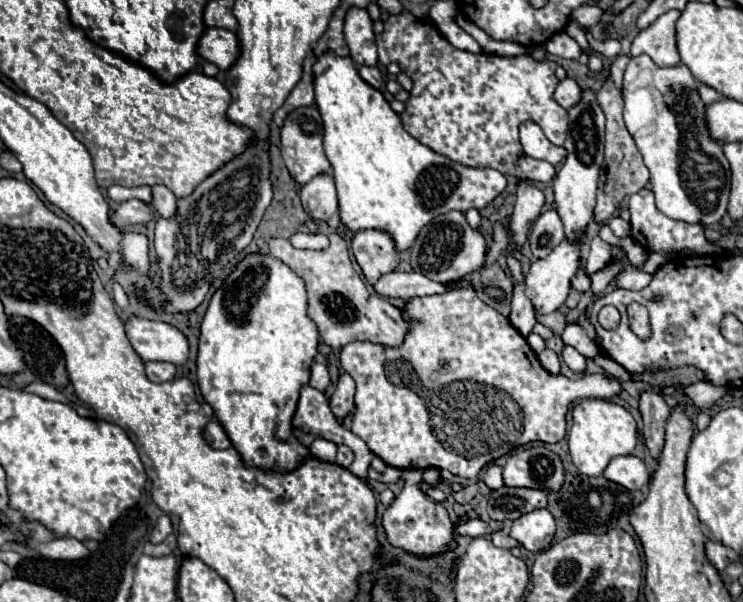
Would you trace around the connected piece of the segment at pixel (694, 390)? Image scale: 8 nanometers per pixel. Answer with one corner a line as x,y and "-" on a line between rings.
695,382
695,384
687,386
683,392
693,402
695,408
707,410
725,394
725,390
727,388
723,388
723,386
709,386
707,382

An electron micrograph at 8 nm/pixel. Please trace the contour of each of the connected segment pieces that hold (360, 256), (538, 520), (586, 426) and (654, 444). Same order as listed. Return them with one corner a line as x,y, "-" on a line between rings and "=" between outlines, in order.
363,230
353,236
353,256
363,270
365,280
373,286
377,278
393,272
399,266
399,254
393,246
393,238
379,230
=
545,508
533,510
513,522
511,536
531,552
547,550
555,536
555,520
=
587,398
573,408
573,424
567,438
573,464
587,476
601,476
611,458
629,456
635,450
637,424
623,406
609,400
=
643,392
639,398
639,410
643,416
643,436
645,446
649,448
651,456
659,460
663,444
665,444
665,424
669,420
669,406
665,398
661,398
655,392

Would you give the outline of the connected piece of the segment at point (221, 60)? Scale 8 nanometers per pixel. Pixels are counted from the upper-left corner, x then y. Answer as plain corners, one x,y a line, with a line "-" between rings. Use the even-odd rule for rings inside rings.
205,28
197,42
197,54
219,70
227,70
239,56
237,34
225,28

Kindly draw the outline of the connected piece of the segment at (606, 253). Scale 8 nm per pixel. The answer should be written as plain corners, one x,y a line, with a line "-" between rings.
595,236
589,242
589,252
585,258
585,270
587,274
595,274
597,270
605,268
611,262
611,246
607,242
603,242
599,236

